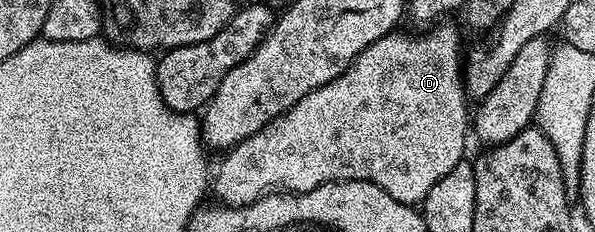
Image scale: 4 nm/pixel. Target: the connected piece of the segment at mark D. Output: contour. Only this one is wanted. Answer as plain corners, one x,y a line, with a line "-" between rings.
442,21
429,29
423,30
426,31
423,35
391,33
380,37
380,41
368,45
368,49
364,49
364,53
357,55
348,65
348,69
344,69
344,73
340,73
340,77
328,81
328,85
320,85
320,89
312,89
308,93
308,97
300,97
300,101
296,101
296,105
292,105
292,109
288,109
272,122
266,123
264,129
252,133
252,137
248,137
244,141
240,141
235,147
230,148
221,156
222,164
219,165
218,171
216,167
212,175
212,191
213,194
214,191
218,194
217,202
228,207
247,207
248,204
255,203
269,191
274,193
297,193
311,191
325,183
368,181
372,185
384,189
384,193
388,193
388,197
396,197
396,201
411,205
421,204
422,200
428,197
428,189
432,189
432,185
436,185
436,181
440,181
440,177
444,177
444,173
456,169
456,165
463,162
465,155
462,154
466,151
466,135
468,139
468,128
472,123
471,108
466,108
468,92
464,86
462,43
458,40
457,29
446,22
450,21

